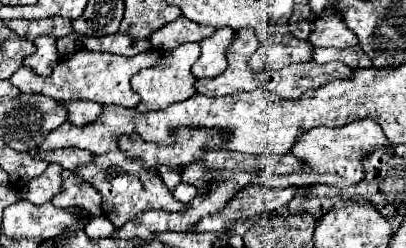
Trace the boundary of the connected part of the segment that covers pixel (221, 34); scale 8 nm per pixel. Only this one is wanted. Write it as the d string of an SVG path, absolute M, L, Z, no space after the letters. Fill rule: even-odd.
M219 28L213 36L207 40L201 40L201 58L193 66L195 78L215 78L225 72L227 68L227 56L225 50L233 42L233 30L231 28Z

